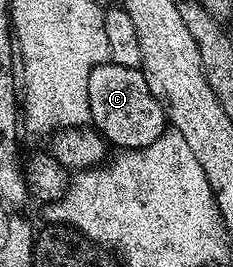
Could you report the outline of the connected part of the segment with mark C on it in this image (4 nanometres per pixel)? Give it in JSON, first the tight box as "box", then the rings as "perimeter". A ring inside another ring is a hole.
{"box":[88,61,168,149],"perimeter":[[[113,61],[99,63],[88,77],[88,101],[93,126],[107,142],[118,139],[122,149],[146,147],[167,130],[168,116],[163,104],[148,89],[141,70]]]}

